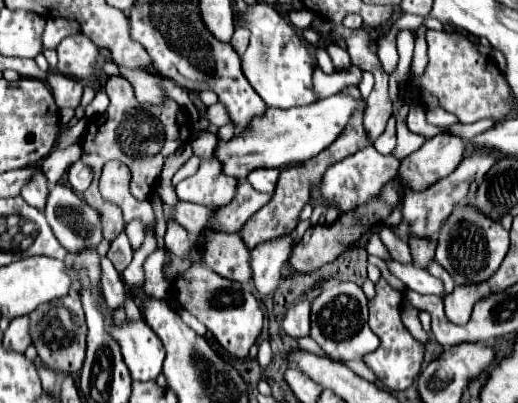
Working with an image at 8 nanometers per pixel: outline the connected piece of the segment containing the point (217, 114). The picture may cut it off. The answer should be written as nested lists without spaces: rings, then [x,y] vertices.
[[[216,103],[216,105],[208,107],[208,109],[206,109],[206,117],[208,117],[210,123],[216,125],[216,127],[222,127],[222,125],[226,125],[226,123],[230,121],[230,117],[226,117],[226,107],[224,107],[222,103]]]

